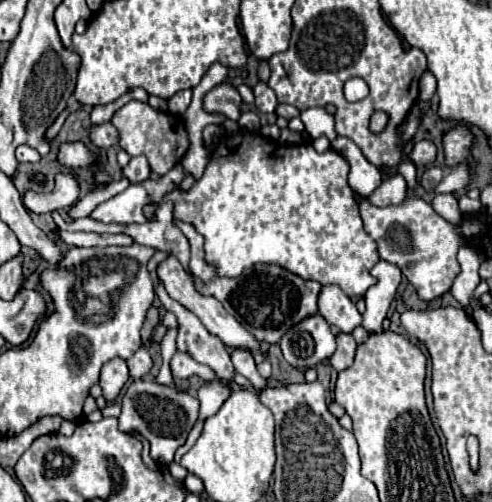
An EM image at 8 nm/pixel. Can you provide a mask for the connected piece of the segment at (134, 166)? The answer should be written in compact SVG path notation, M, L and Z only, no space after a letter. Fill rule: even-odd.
M144 156L132 158L132 160L124 166L124 176L130 180L130 184L140 184L140 182L148 180L148 178L150 178L148 160L146 160Z

